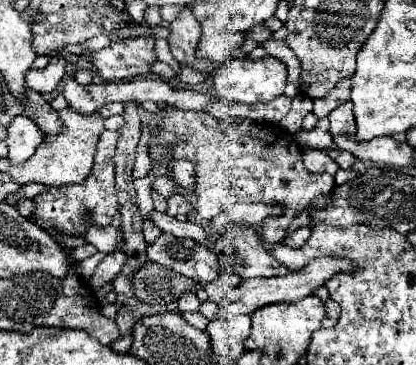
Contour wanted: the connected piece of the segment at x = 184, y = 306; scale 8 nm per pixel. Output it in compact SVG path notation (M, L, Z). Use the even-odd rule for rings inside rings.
M183 293L183 297L179 297L177 301L179 311L197 311L199 309L199 299L195 293Z

